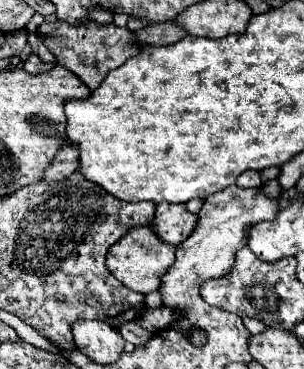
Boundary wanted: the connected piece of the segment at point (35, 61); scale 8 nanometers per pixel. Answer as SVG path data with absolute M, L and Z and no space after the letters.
M32 53L32 55L24 61L24 65L22 65L22 67L24 67L28 73L32 73L32 75L36 73L36 75L38 75L38 73L44 73L44 71L52 69L52 67L54 67L54 63L44 63L44 61L40 61L40 57L38 57L38 55L34 55L34 53Z

